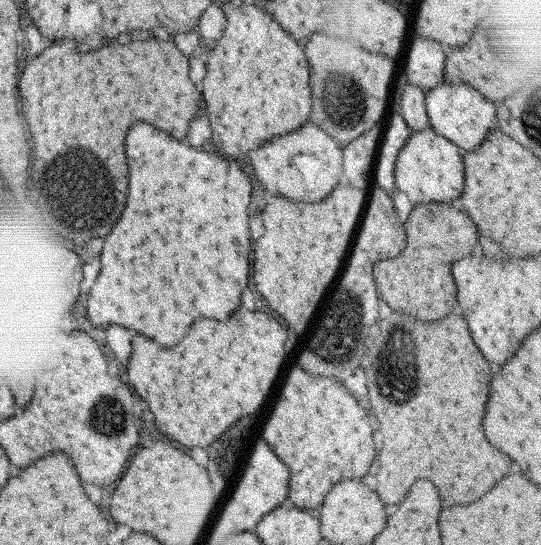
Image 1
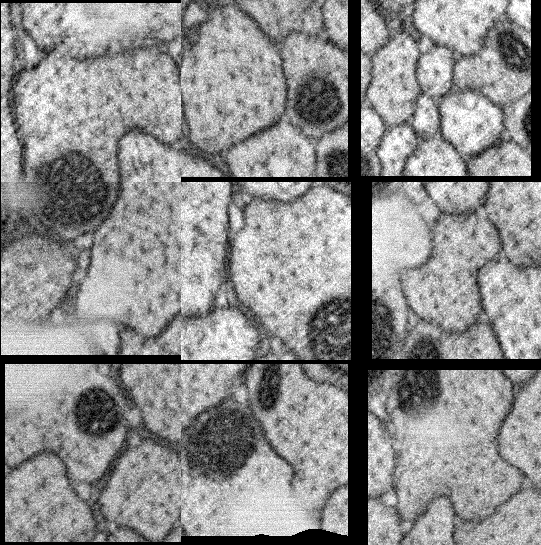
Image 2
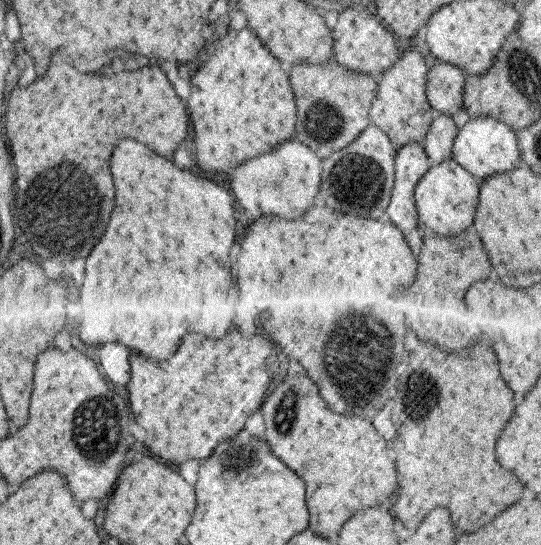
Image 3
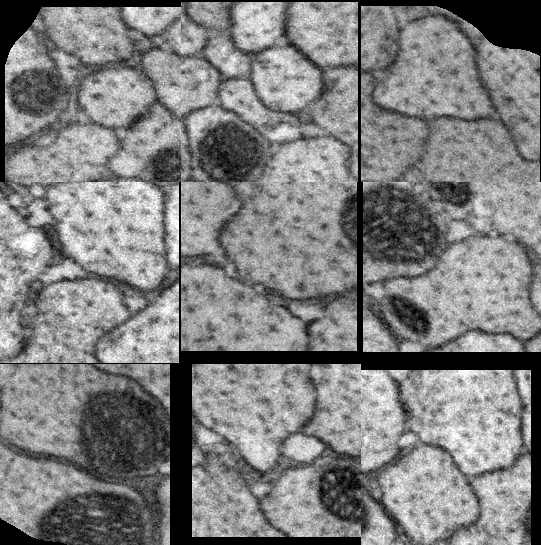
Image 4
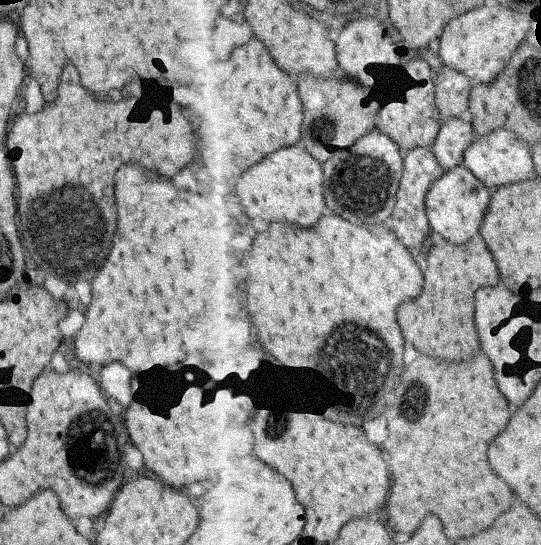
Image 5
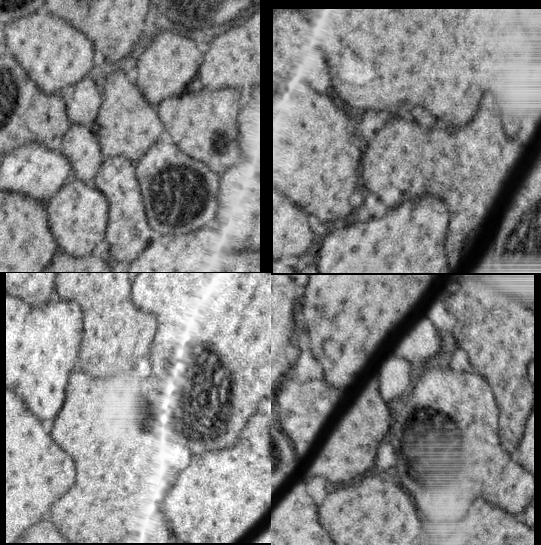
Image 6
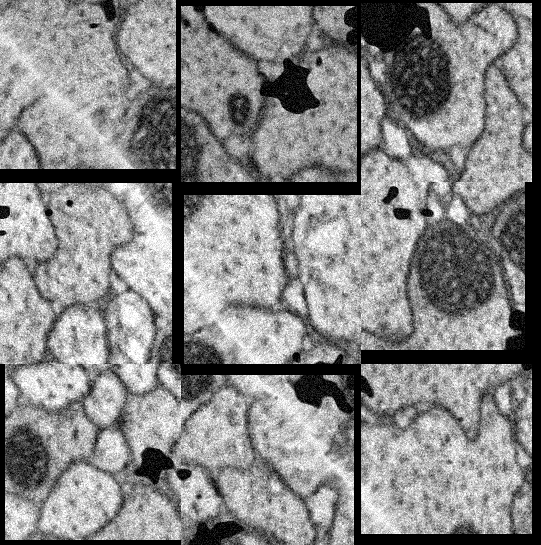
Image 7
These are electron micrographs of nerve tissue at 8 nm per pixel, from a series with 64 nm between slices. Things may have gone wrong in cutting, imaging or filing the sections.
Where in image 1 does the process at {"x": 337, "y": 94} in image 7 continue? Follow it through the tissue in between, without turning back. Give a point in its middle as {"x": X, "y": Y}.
{"x": 219, "y": 374}

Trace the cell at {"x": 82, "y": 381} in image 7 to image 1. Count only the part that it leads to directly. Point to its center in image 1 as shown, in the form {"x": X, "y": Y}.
{"x": 457, "y": 113}

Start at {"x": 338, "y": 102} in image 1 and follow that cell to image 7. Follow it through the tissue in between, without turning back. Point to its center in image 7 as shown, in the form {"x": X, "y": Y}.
{"x": 216, "y": 434}

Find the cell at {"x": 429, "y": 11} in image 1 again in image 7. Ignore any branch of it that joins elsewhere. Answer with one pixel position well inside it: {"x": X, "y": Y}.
{"x": 84, "y": 497}

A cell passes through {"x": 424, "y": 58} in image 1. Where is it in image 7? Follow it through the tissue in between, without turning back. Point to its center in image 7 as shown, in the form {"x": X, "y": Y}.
{"x": 112, "y": 452}

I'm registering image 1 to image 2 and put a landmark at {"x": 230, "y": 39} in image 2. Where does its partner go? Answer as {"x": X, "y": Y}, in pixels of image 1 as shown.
{"x": 257, "y": 49}

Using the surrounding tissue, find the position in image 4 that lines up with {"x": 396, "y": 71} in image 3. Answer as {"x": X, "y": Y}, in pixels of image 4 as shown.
{"x": 148, "y": 74}

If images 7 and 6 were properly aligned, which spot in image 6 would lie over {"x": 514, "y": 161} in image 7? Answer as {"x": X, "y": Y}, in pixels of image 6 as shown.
{"x": 516, "y": 360}

